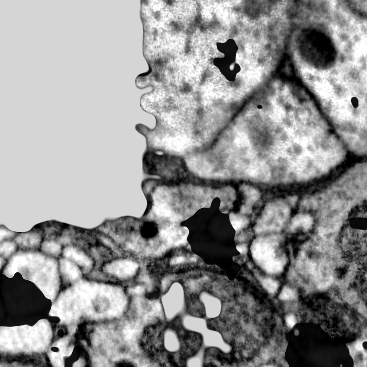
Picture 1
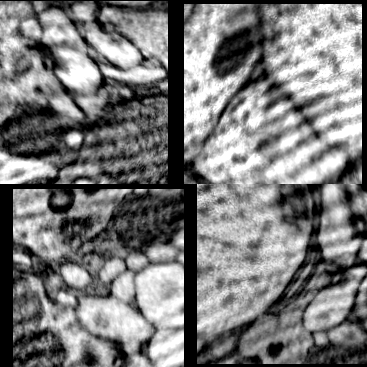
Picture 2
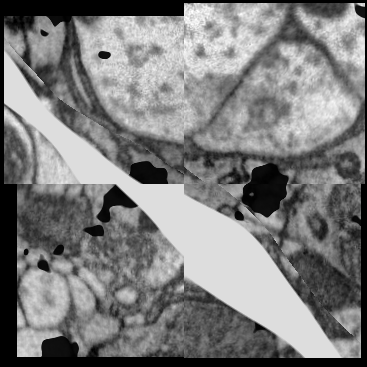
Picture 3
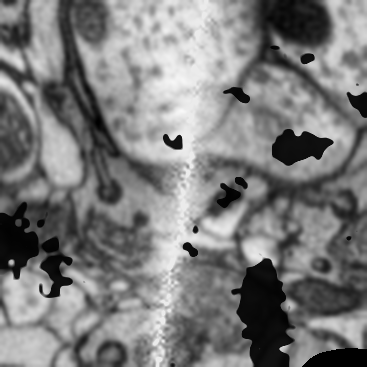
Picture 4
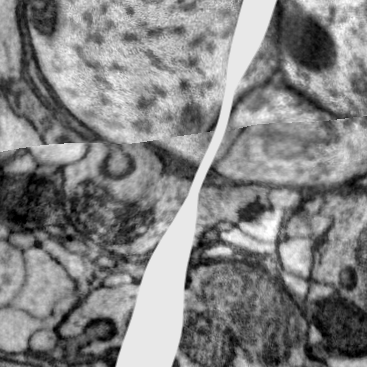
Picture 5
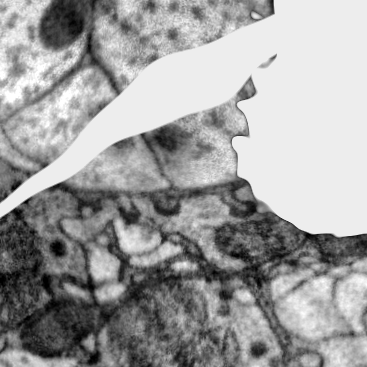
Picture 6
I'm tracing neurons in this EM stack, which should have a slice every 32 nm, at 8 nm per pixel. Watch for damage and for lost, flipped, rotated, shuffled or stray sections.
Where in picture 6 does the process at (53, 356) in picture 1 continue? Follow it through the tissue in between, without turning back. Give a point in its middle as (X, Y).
(308, 362)

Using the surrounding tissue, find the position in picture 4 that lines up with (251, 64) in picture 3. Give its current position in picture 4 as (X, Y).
(243, 77)

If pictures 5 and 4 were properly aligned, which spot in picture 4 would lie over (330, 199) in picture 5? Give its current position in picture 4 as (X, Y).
(296, 202)

